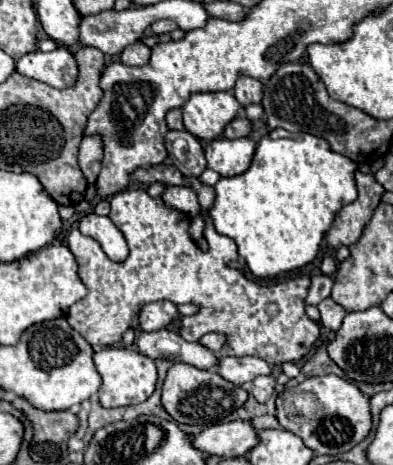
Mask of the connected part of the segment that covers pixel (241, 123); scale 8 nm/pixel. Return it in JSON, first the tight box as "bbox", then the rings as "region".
{"bbox":[224,118,252,138],"region":[[[234,118],[226,128],[224,128],[224,136],[226,138],[246,138],[252,132],[252,124],[248,118]]]}

